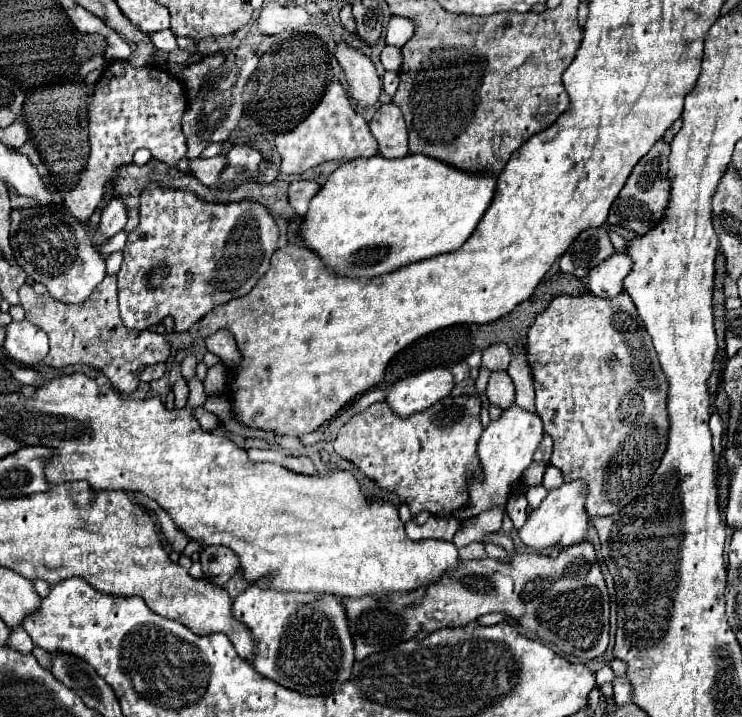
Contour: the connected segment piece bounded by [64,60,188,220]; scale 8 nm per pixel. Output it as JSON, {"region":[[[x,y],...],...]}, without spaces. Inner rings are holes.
{"region":[[[130,60],[110,62],[96,82],[92,102],[86,108],[90,144],[86,168],[80,172],[78,182],[64,196],[72,216],[78,220],[92,216],[92,212],[104,200],[108,184],[116,180],[120,166],[132,164],[132,156],[138,148],[148,148],[152,158],[170,166],[178,166],[188,152],[186,136],[182,132],[182,116],[186,108],[188,98],[184,86],[168,70],[156,66],[134,68]]]}

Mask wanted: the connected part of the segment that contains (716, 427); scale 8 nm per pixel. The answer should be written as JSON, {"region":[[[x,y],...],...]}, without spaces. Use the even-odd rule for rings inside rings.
{"region":[[[717,411],[711,414],[711,417],[709,420],[709,428],[712,434],[712,445],[713,445],[713,450],[714,450],[714,459],[715,459],[714,466],[717,472],[718,460],[723,451],[721,442],[722,442],[722,435],[724,431],[723,422]]]}

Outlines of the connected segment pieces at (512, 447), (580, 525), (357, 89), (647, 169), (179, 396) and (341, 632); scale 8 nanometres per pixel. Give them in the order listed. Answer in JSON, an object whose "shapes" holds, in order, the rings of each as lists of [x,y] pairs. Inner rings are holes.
{"shapes":[[[[512,404],[502,412],[498,420],[492,420],[478,442],[478,458],[482,464],[482,480],[470,482],[470,506],[460,510],[456,518],[470,518],[476,516],[488,508],[504,506],[508,502],[510,486],[522,476],[522,472],[532,464],[532,456],[542,442],[544,436],[544,424],[542,418],[536,412],[530,412],[526,408],[520,408]]],[[[574,480],[566,482],[556,490],[550,490],[548,496],[542,500],[542,504],[532,510],[528,516],[526,524],[518,530],[520,540],[534,548],[534,550],[548,550],[552,546],[572,546],[582,540],[586,540],[588,528],[590,528],[590,518],[586,512],[586,484],[584,480]]],[[[338,42],[338,62],[346,74],[348,94],[364,106],[374,104],[382,92],[382,82],[372,60],[362,50]]],[[[658,140],[650,152],[640,158],[640,162],[634,166],[628,182],[620,190],[618,198],[614,200],[610,214],[608,214],[608,224],[616,224],[628,230],[634,230],[638,236],[650,232],[666,214],[668,202],[670,202],[670,180],[668,180],[668,156],[670,156],[670,144],[664,140]]],[[[178,378],[176,384],[172,386],[172,392],[176,396],[176,408],[184,408],[186,400],[188,400],[188,384],[184,378]]],[[[268,574],[252,582],[232,606],[234,616],[252,630],[256,642],[254,668],[264,678],[306,696],[338,692],[350,680],[356,662],[342,600],[330,594],[282,592],[272,586],[272,580],[274,576]]]]}

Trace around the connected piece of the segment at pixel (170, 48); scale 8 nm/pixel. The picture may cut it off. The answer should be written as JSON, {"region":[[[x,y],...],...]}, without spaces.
{"region":[[[162,30],[162,32],[156,32],[156,34],[150,34],[150,40],[154,42],[154,46],[166,54],[172,54],[178,50],[178,44],[176,44],[176,36],[170,32],[170,30]]]}

